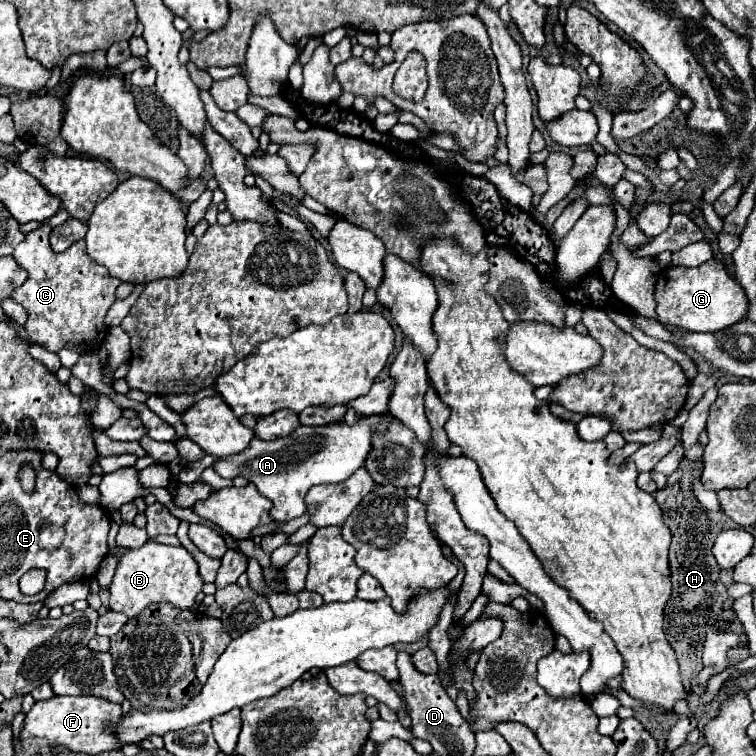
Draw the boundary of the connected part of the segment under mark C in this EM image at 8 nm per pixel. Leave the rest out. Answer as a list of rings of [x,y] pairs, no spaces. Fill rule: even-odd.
[[[42,225],[16,245],[14,259],[28,273],[28,279],[12,291],[10,299],[26,309],[28,321],[24,323],[24,329],[32,343],[52,353],[58,353],[60,349],[72,349],[80,355],[98,353],[108,333],[104,317],[116,301],[114,291],[120,285],[120,279],[110,277],[106,267],[92,263],[84,241],[76,241],[64,253],[52,251],[50,231],[50,225]]]

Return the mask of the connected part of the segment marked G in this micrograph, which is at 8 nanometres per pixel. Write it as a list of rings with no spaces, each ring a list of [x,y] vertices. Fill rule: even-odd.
[[[710,259],[694,269],[670,265],[664,273],[666,277],[658,277],[656,289],[654,289],[656,319],[660,323],[676,325],[686,331],[714,333],[746,317],[748,301],[746,301],[744,289],[728,275],[722,261]]]

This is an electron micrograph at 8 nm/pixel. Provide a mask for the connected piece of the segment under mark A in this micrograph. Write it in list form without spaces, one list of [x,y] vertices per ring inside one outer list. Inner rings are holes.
[[[384,413],[384,415],[368,415],[368,417],[360,415],[356,417],[354,425],[346,425],[344,421],[328,423],[322,427],[300,425],[288,437],[280,437],[274,441],[252,439],[248,449],[236,455],[222,457],[214,465],[214,469],[226,479],[244,475],[248,481],[252,481],[258,487],[258,491],[274,503],[270,515],[274,515],[278,523],[284,523],[306,513],[304,497],[312,485],[342,483],[356,469],[364,467],[368,453],[372,451],[374,433],[386,433],[392,421],[394,415]]]

